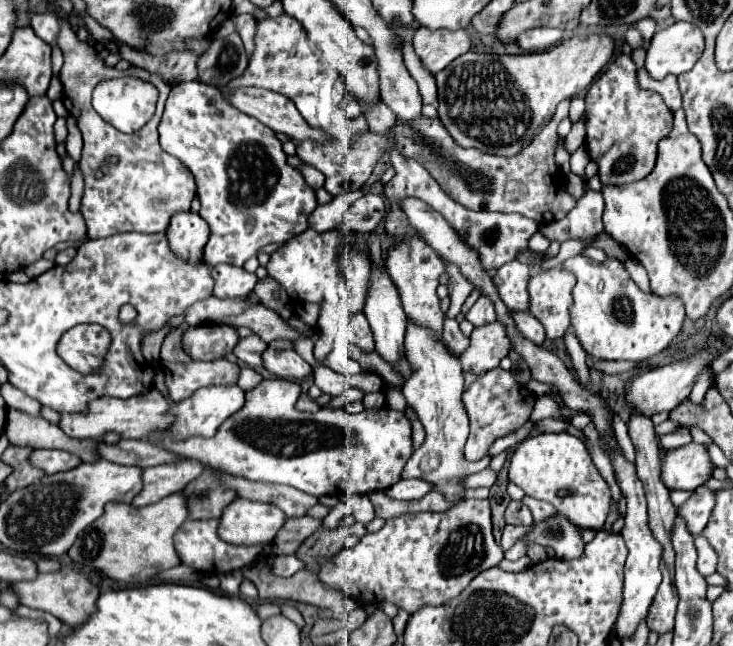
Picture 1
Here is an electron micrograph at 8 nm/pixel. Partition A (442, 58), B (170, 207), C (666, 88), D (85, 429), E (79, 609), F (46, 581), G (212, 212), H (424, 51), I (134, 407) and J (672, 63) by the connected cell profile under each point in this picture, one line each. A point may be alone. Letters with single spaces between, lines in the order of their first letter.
A H
B
C
D I
E F
G
J

